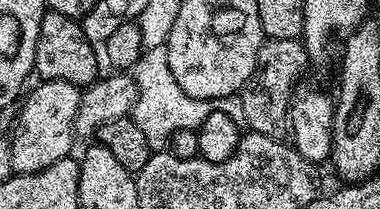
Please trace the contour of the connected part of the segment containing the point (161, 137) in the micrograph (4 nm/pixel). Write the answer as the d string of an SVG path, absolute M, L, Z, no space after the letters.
M164 46L145 49L144 55L132 69L132 77L136 82L136 102L130 113L133 121L140 120L137 124L142 129L142 134L148 132L152 136L150 144L154 148L163 147L174 133L182 129L195 131L202 122L214 111L226 113L228 104L233 97L224 97L216 101L190 98L174 81L174 74L169 68L168 51Z

